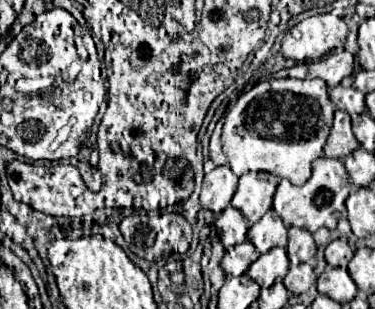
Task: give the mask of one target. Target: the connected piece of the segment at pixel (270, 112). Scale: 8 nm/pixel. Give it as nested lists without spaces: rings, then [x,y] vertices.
[[[267,79],[243,93],[227,111],[221,145],[235,175],[247,171],[267,171],[289,179],[293,185],[303,185],[311,177],[311,163],[323,155],[323,145],[333,125],[335,107],[329,101],[327,85],[321,79]]]

